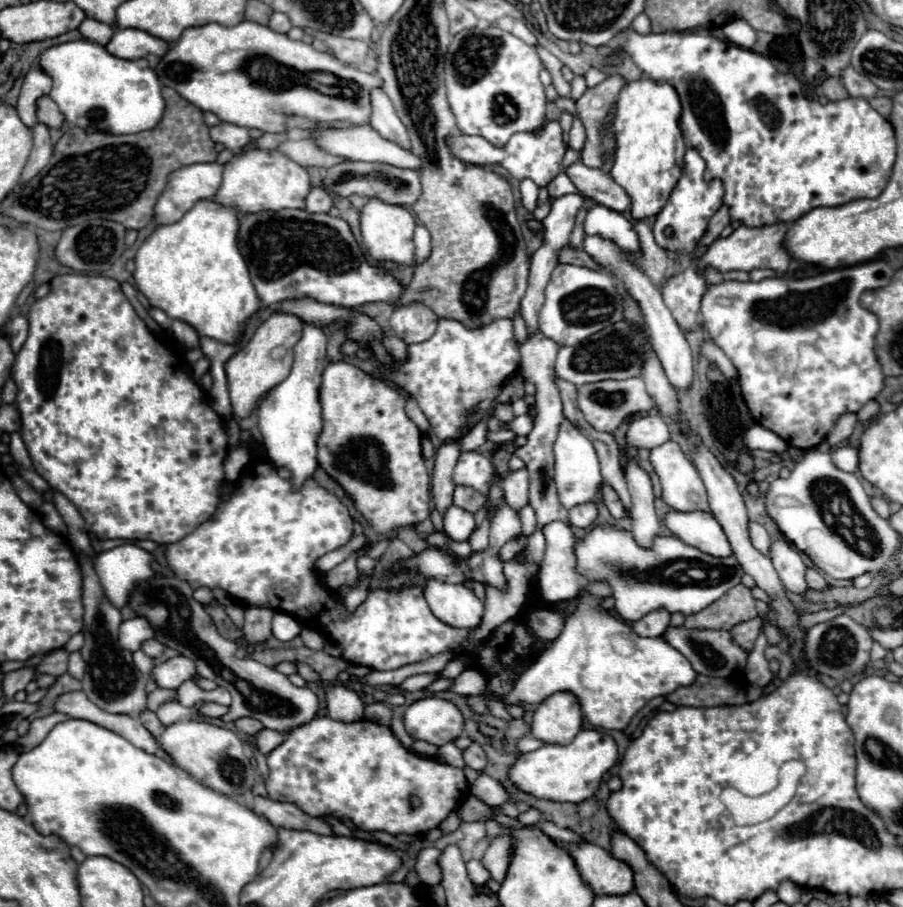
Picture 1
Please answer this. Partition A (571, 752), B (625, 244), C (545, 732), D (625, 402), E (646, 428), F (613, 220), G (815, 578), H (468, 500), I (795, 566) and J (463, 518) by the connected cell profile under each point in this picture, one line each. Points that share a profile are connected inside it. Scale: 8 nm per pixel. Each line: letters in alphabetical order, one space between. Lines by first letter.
A
B F
C
D
E
G
H
I
J

